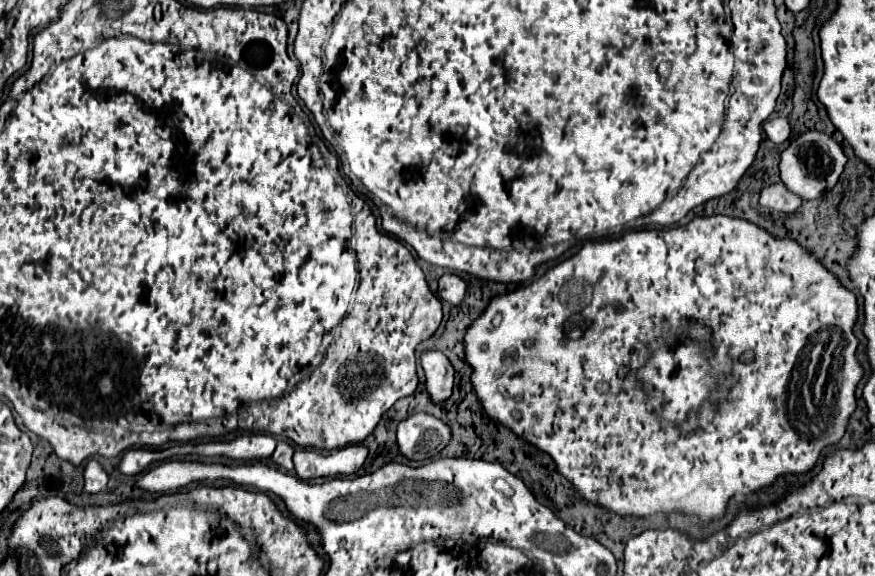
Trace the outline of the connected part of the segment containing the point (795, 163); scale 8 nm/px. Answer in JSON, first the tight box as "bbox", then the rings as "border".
{"bbox":[780,131,846,201],"border":[[[808,131],[794,139],[788,149],[782,151],[782,161],[780,161],[780,177],[782,183],[796,195],[800,195],[804,201],[818,199],[820,195],[828,193],[840,179],[844,165],[846,165],[846,155],[842,147],[828,135],[818,133],[818,131]]]}

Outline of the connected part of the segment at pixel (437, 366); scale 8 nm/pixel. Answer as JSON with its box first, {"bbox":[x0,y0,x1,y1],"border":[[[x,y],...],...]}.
{"bbox":[420,349,454,401],"border":[[[430,349],[420,355],[422,369],[426,373],[426,387],[434,401],[446,401],[452,395],[452,381],[454,381],[454,369],[450,365],[450,359],[438,351]]]}

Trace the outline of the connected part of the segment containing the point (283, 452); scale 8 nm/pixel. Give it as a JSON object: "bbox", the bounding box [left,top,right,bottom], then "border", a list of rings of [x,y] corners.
{"bbox":[272,441,294,471],"border":[[[280,441],[278,447],[276,447],[276,451],[272,453],[272,461],[274,461],[278,467],[282,467],[282,469],[292,471],[292,469],[294,469],[292,455],[294,455],[294,447],[292,447],[290,443],[286,443],[286,441]]]}

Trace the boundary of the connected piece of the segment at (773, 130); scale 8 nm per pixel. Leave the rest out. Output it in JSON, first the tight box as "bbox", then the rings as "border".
{"bbox":[766,119,790,143],"border":[[[772,119],[766,123],[766,135],[772,143],[784,143],[790,137],[790,123],[786,119]]]}

